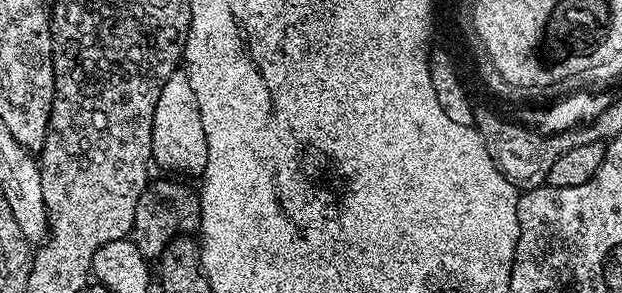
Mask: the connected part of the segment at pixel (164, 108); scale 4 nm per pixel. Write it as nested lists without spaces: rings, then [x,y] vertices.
[[[174,72],[165,80],[157,108],[153,112],[151,133],[151,157],[154,165],[176,170],[179,174],[202,175],[209,148],[205,144],[205,124],[201,124],[201,112],[197,108],[197,96],[189,86],[186,73]]]

